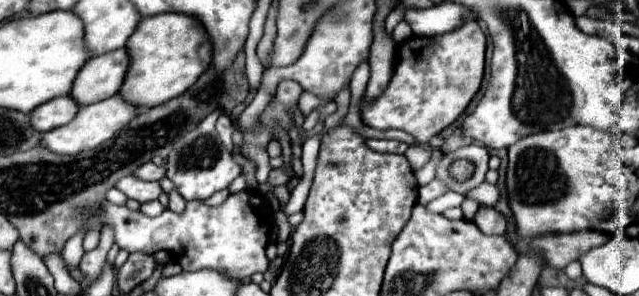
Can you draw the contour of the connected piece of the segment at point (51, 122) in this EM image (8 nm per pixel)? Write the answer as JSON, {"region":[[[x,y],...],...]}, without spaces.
{"region":[[[60,96],[46,104],[40,104],[28,116],[30,116],[30,124],[34,124],[38,132],[48,132],[68,124],[76,116],[76,112],[78,112],[78,104],[74,104],[70,96]]]}

